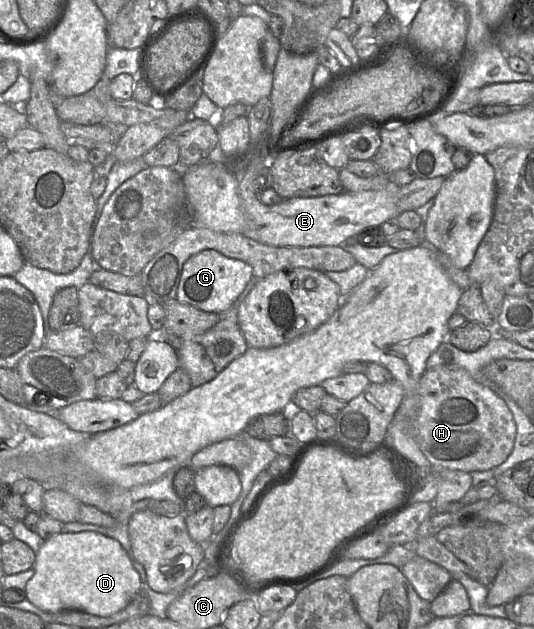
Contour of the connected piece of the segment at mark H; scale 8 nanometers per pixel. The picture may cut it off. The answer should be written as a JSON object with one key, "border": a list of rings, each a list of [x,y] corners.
{"border":[[[455,365],[426,370],[418,385],[420,408],[416,418],[416,441],[433,469],[459,470],[468,473],[486,471],[501,465],[511,454],[517,433],[512,413],[491,389],[475,381]]]}

